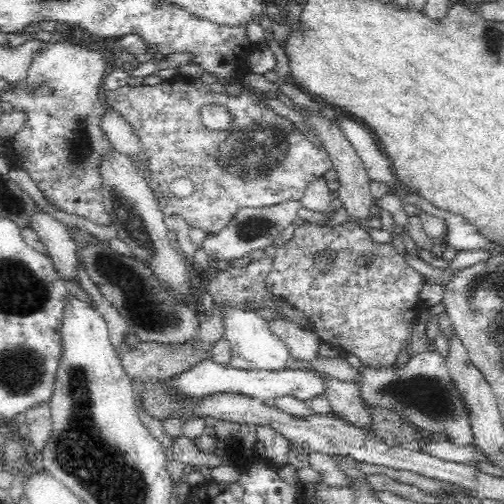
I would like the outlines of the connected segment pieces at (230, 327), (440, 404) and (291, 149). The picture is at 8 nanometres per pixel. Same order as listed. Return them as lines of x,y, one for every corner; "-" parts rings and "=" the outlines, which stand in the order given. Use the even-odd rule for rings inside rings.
232,309
225,316
225,336
230,343
232,355
249,363
251,370
262,372
282,372
282,370
294,369
292,364
296,362
292,357
292,351
280,338
269,332
268,325
262,321
260,313
254,311
242,311
=
426,350
416,356
412,356
404,366
360,366
355,370
355,378
352,380
358,389
360,401
372,410
384,410
396,415
403,424
410,425
408,414
410,406
412,410
418,410
424,418
432,420
432,428
440,430
435,438
448,441
457,448
468,449
470,456
478,457
478,460
488,461
489,451
478,446
477,435
473,431
473,416
468,409
468,404
459,393
457,384
454,383
450,371
448,371
445,357
436,350
=
181,76
180,79
176,77
175,79
165,80
156,86
130,86
126,84
116,88
116,90
102,89
100,91
100,96
106,106
118,113
118,115
120,115
120,117
128,123
130,131
134,133
136,141
139,142
139,150
132,154
132,162
136,164
136,168
140,170
142,176
147,182
147,185
150,189
152,189
158,210
160,210
160,212
162,212
162,214
166,217
184,218
184,221
186,221
186,224
190,226
190,229
200,228
204,234
215,235
220,233
221,230
224,230
230,224
234,215
242,209
269,209
270,206
276,206
281,202
301,200
302,195
306,190
306,186
308,186
308,180
310,180
310,178
314,178
315,175
325,174
327,170
333,168
332,161
325,150
316,149
310,143
310,140
308,140
306,136
302,135
302,133
296,129
296,126
294,126
292,122
282,116
278,116
268,103
261,100
259,94
251,91
250,89
246,89
239,97
231,97
225,94
222,89
209,87
205,83
202,83
199,79
189,81
184,76
-
209,104
217,104
218,106
222,106
226,109
226,113
230,115
230,124
228,124
228,128
224,128
224,130
210,130
204,126
204,123
200,118
200,109
-
176,178
189,178
191,180
193,184
193,192
189,196
180,198
174,195
174,192
170,189
170,184
172,184

